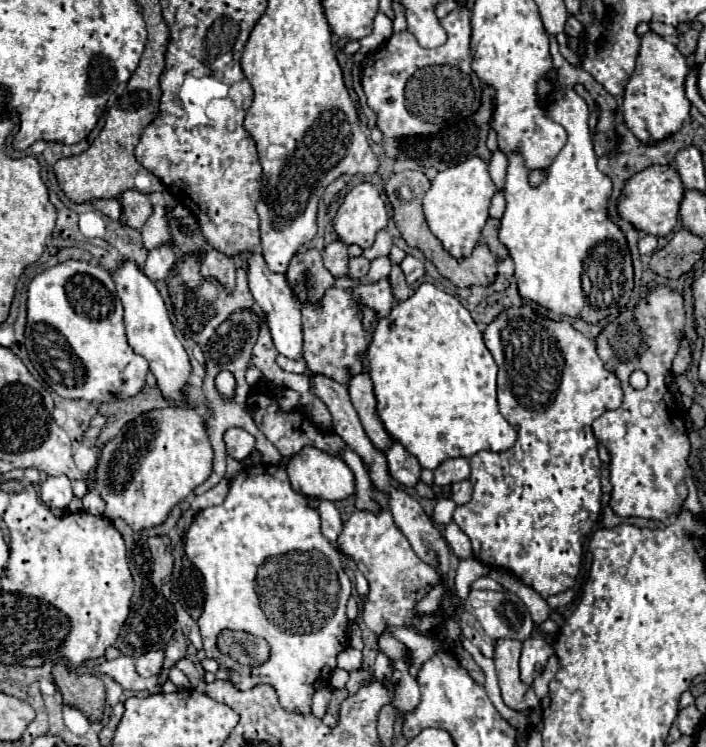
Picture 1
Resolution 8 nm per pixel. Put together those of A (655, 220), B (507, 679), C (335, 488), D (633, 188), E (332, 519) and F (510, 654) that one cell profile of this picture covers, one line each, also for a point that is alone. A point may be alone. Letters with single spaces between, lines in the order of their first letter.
A D
B F
C
E

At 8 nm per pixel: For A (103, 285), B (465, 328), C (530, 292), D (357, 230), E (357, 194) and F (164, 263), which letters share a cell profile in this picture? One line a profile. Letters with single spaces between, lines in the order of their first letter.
A
B
C
D E
F

